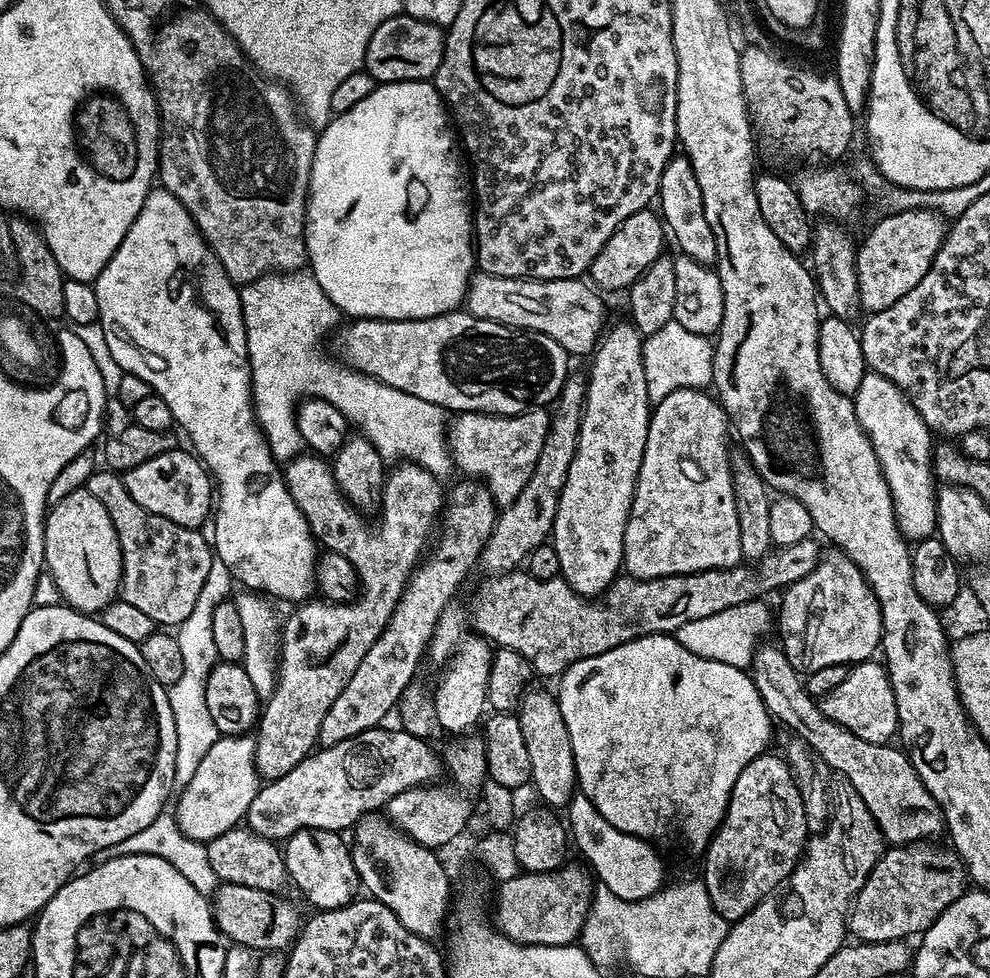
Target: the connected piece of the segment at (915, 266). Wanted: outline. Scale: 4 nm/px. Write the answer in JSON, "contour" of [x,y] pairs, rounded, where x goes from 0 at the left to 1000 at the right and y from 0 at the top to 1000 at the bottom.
{"contour":[[[939,213],[890,220],[890,225],[868,246],[865,255],[865,283],[869,313],[874,320],[890,319],[911,301],[923,297],[939,274],[954,246],[955,222]]]}

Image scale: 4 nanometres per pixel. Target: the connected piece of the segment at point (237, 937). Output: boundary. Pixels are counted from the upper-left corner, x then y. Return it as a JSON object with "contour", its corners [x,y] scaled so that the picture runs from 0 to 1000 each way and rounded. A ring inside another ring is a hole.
{"contour":[[[223,903],[212,920],[214,937],[218,940],[218,947],[222,950],[222,956],[237,965],[243,965],[246,969],[254,969],[263,975],[283,971],[279,969],[294,970],[305,952],[305,940],[303,941],[302,930],[293,921],[286,920],[285,917],[286,915],[278,912],[266,912],[257,906]]]}

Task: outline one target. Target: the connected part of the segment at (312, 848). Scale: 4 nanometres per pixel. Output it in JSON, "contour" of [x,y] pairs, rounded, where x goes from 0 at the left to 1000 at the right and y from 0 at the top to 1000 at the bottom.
{"contour":[[[310,847],[301,849],[286,860],[285,870],[291,900],[299,903],[300,910],[316,924],[316,929],[344,928],[361,919],[365,902],[358,890],[353,860],[347,860],[347,857],[342,851]]]}

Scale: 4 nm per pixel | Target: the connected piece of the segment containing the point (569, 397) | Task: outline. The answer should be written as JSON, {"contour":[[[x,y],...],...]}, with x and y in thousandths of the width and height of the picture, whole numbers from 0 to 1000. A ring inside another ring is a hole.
{"contour":[[[582,380],[572,387],[559,416],[552,452],[547,456],[547,464],[543,464],[539,485],[535,493],[527,497],[521,512],[502,527],[499,542],[485,567],[484,580],[486,582],[489,580],[493,587],[524,582],[532,574],[534,566],[557,549],[560,526],[564,526],[564,509],[568,505],[568,497],[572,497],[576,472],[582,470],[584,444],[590,436],[593,398],[591,385],[589,389]]]}

